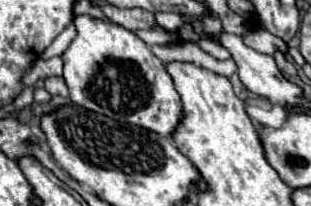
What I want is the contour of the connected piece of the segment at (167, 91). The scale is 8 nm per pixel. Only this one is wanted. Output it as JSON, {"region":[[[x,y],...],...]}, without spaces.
{"region":[[[76,16],[78,36],[62,54],[64,80],[74,104],[102,112],[118,122],[138,124],[162,136],[172,136],[178,120],[182,120],[182,100],[166,72],[166,66],[152,54],[134,32],[106,24],[92,16]]]}

